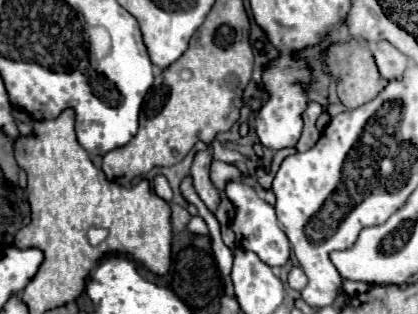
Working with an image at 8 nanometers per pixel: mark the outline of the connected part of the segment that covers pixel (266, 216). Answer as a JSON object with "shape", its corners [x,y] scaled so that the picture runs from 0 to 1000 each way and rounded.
{"shape":[[[572,573],[543,580],[538,624],[562,656],[562,688],[553,694],[548,720],[557,726],[557,739],[567,752],[567,783],[610,803],[644,847],[677,847],[691,828],[696,783],[691,783],[682,739],[667,726],[658,662],[644,643],[634,643],[629,631],[620,631],[615,605],[600,586],[572,580]]]}

